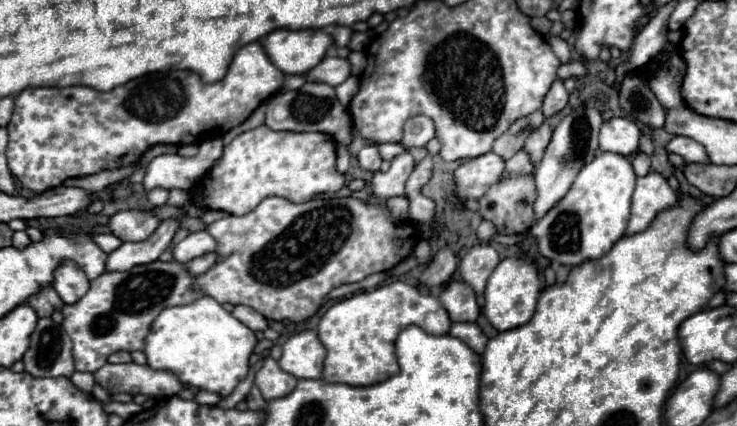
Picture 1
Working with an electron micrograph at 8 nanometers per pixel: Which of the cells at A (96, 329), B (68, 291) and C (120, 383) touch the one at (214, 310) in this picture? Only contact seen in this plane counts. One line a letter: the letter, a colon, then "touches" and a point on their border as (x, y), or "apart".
A: touches (160, 312)
B: apart
C: touches (167, 370)

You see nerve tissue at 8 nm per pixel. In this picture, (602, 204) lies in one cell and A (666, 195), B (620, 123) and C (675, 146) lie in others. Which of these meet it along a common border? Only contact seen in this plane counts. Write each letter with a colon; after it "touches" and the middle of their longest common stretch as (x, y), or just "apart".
A: touches (630, 205)
B: touches (615, 152)
C: apart

